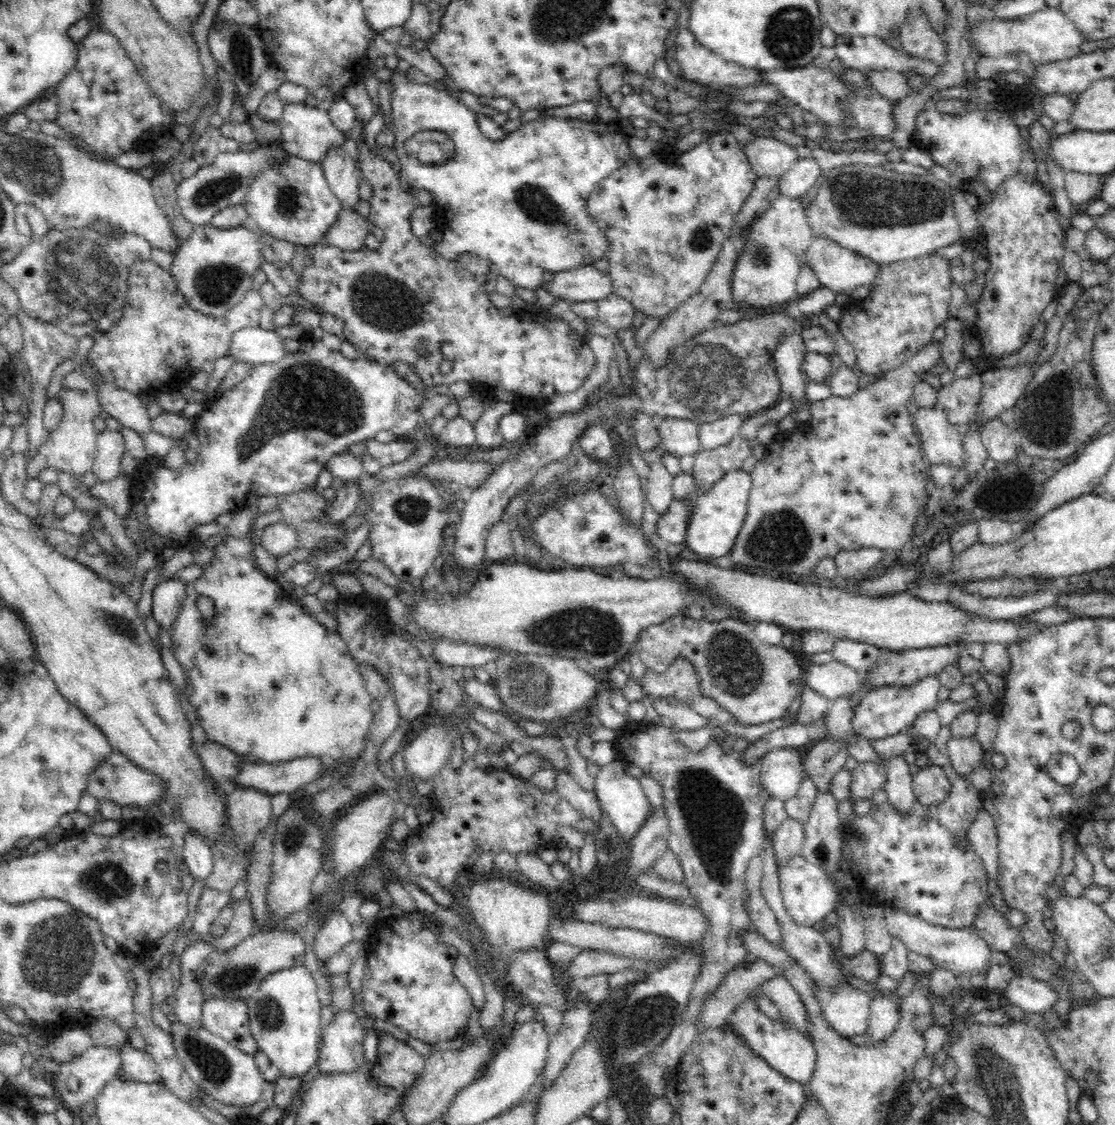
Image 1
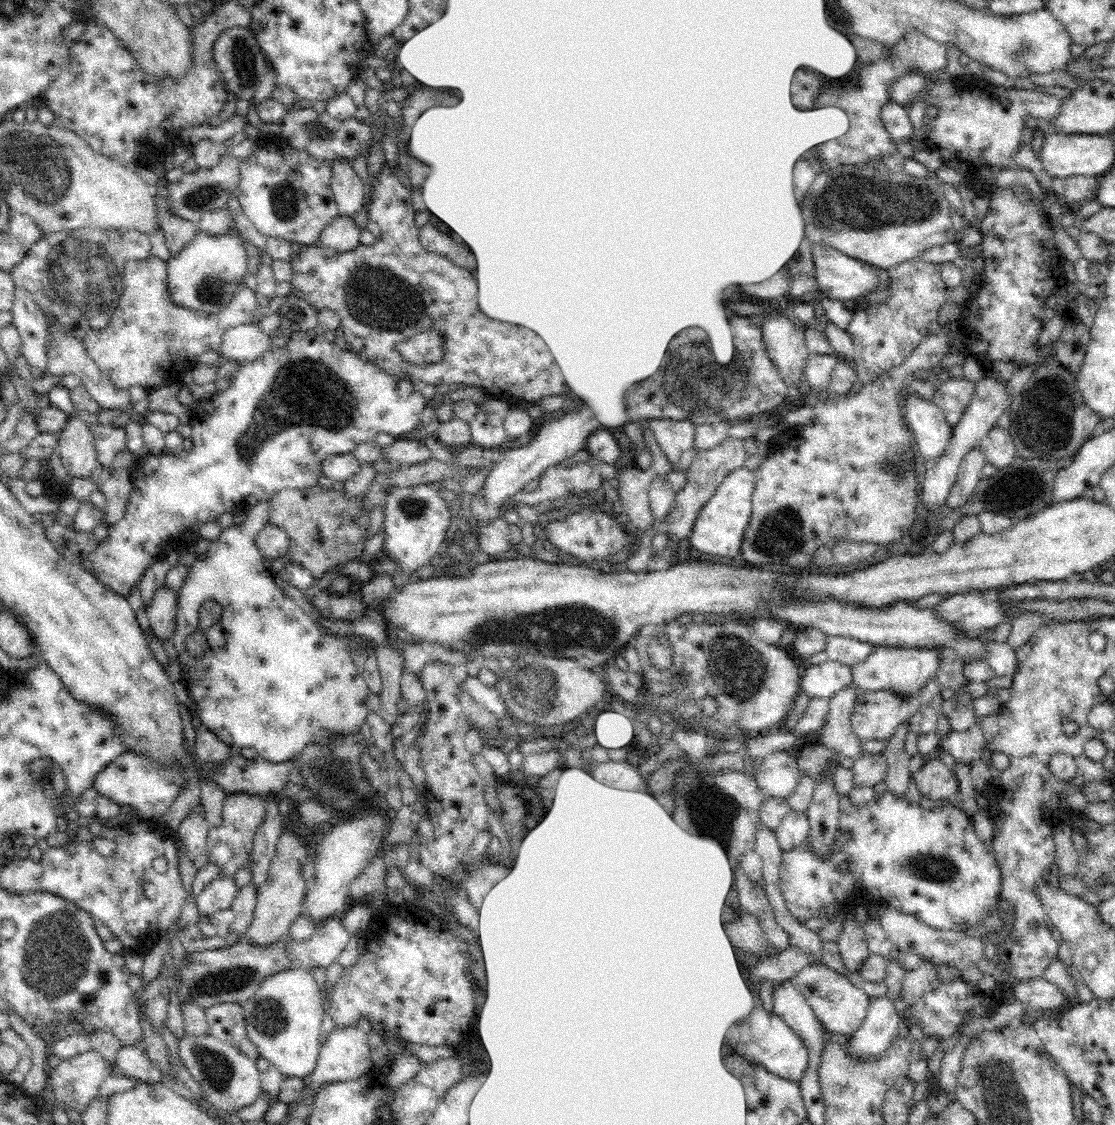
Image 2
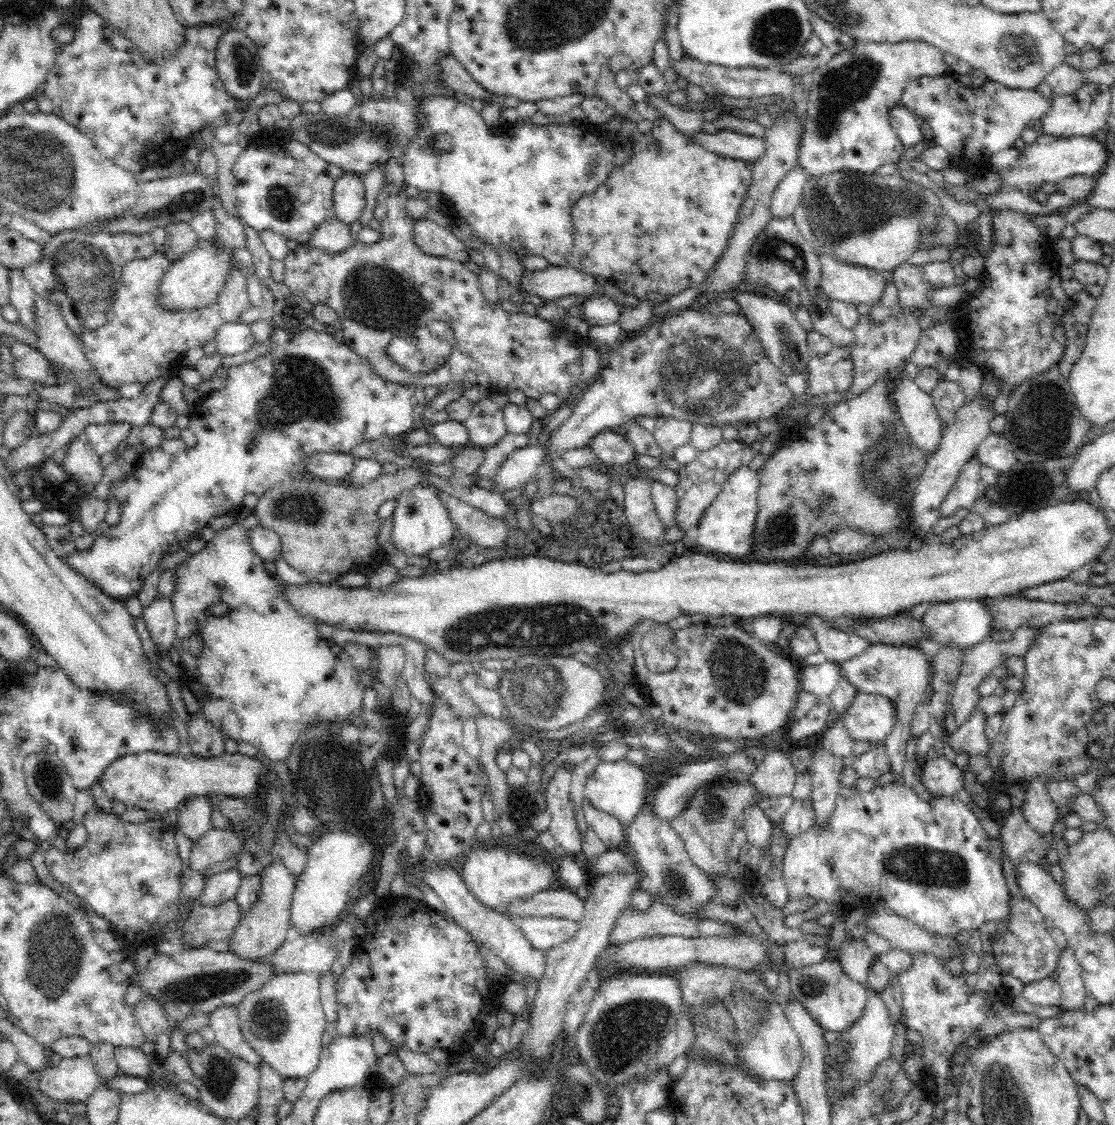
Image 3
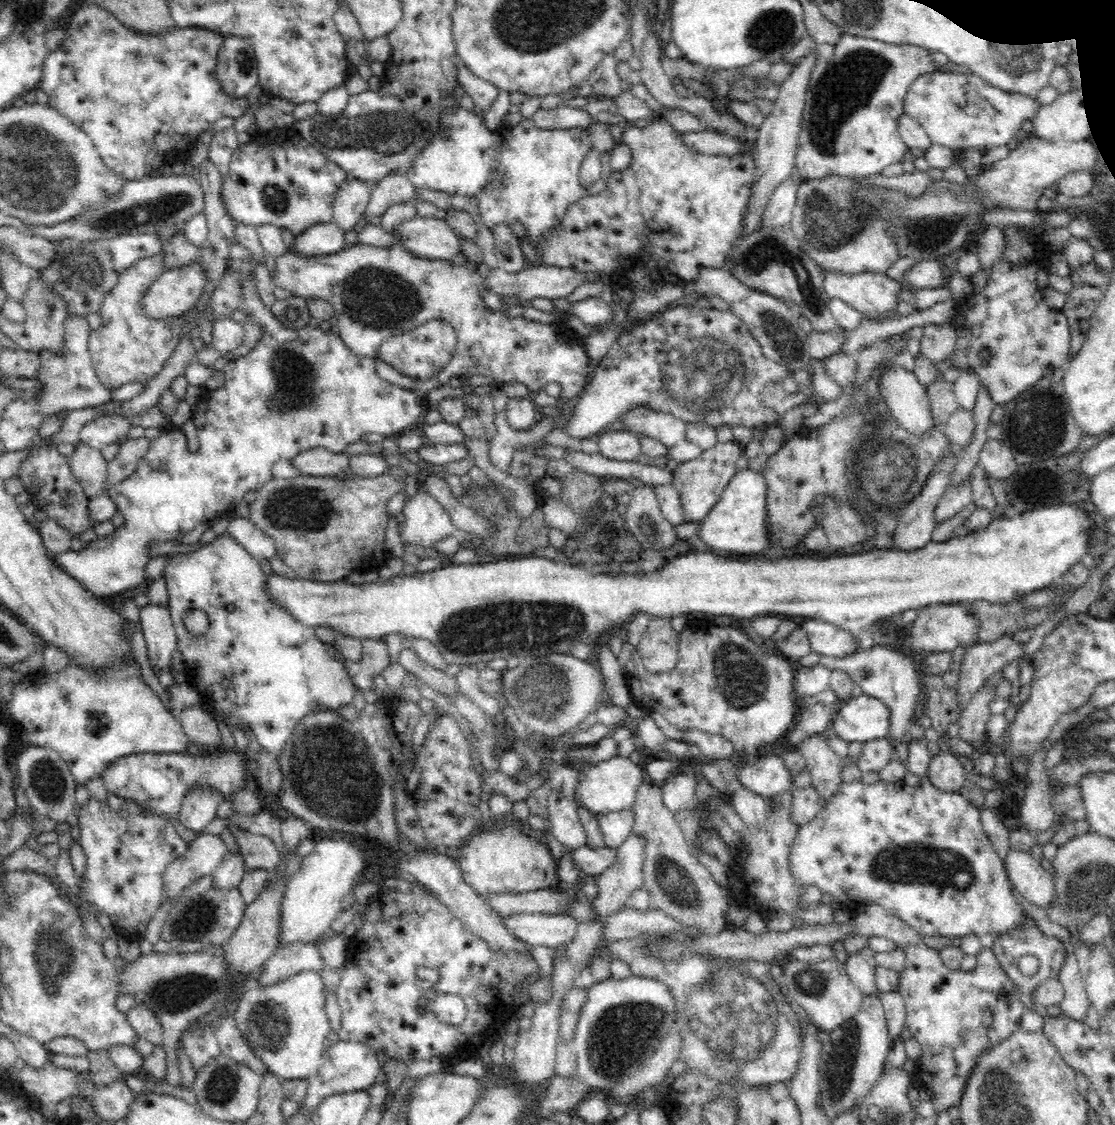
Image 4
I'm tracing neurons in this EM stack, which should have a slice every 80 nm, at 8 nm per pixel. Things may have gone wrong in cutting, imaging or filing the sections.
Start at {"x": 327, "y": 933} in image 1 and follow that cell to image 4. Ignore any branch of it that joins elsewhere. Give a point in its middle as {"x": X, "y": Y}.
{"x": 290, "y": 959}

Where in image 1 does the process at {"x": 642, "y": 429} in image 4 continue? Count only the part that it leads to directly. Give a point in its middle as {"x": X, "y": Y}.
{"x": 679, "y": 437}

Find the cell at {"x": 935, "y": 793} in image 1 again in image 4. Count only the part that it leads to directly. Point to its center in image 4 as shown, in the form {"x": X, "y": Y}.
{"x": 946, "y": 773}

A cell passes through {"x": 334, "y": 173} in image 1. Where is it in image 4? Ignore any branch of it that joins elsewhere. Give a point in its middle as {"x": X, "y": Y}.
{"x": 351, "y": 201}

